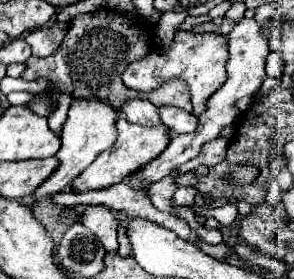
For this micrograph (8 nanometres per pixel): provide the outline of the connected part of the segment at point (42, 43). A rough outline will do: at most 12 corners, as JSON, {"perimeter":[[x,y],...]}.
{"perimeter":[[68,24],[32,30],[24,40],[34,56],[50,56],[60,46]]}

